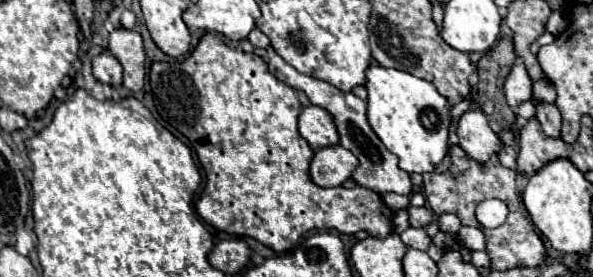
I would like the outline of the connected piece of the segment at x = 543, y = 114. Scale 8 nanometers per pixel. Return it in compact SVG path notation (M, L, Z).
M531 98L535 110L537 110L537 120L543 128L543 132L547 136L553 136L553 138L559 138L559 132L561 132L561 114L557 110L555 104L547 104L547 102L537 102L535 98Z

